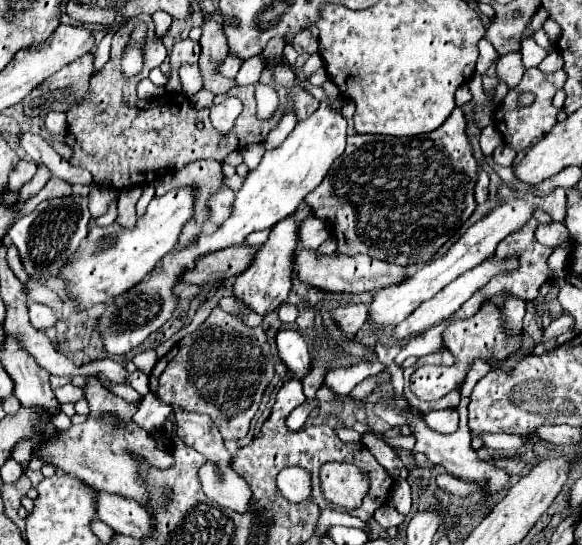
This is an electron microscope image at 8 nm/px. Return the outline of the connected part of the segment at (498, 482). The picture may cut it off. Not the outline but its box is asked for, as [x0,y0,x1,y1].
[407,358,509,494]

